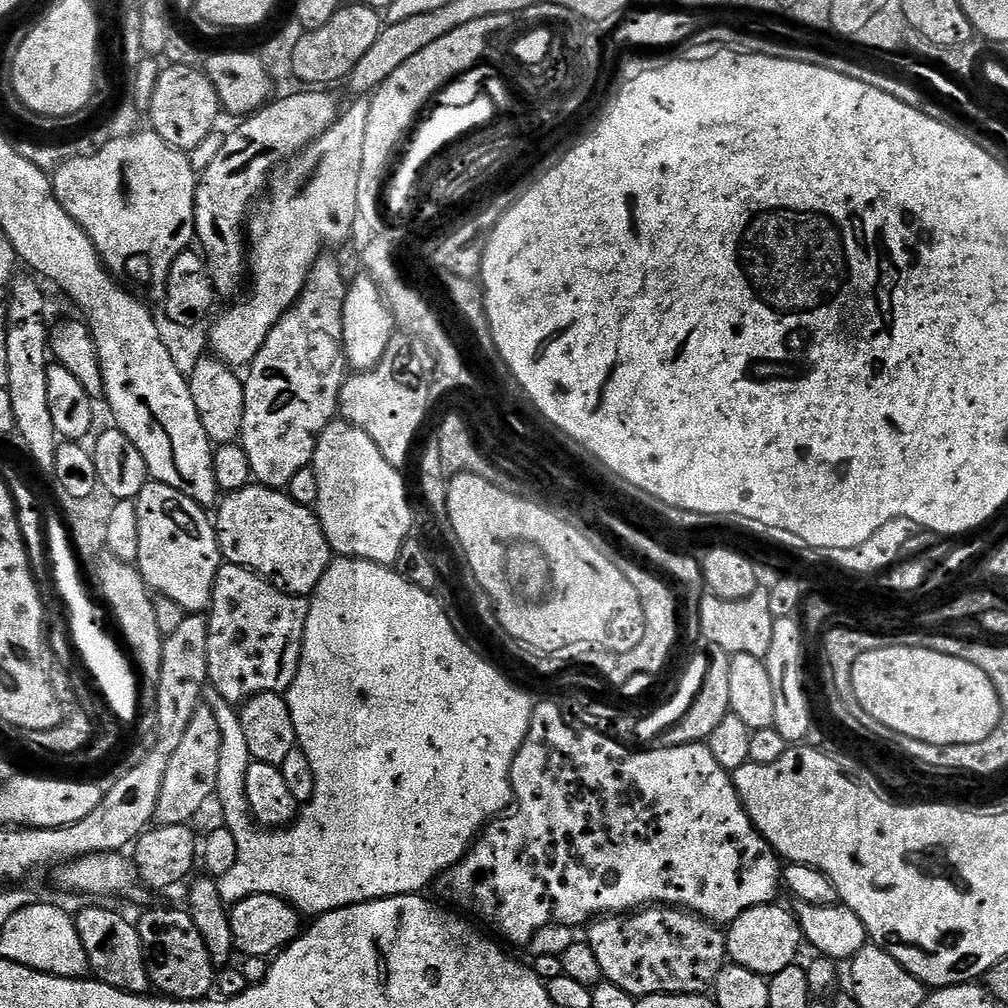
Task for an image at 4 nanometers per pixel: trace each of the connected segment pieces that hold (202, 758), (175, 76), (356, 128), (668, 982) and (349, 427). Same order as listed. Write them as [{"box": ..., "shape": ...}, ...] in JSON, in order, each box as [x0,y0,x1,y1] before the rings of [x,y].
[{"box":[154,706,222,825],"shape":[[[207,706],[197,708],[194,716],[190,718],[190,724],[186,726],[186,734],[182,737],[174,758],[170,758],[170,766],[166,766],[166,776],[162,782],[162,790],[158,794],[154,817],[157,825],[187,825],[188,819],[198,815],[203,810],[204,803],[215,797],[221,742],[222,736],[212,709]]]},{"box":[146,64,222,154],"shape":[[[168,64],[157,78],[157,86],[146,113],[151,131],[157,132],[171,148],[191,154],[207,136],[213,135],[216,119],[222,116],[218,90],[208,73],[199,67]]]},{"box":[208,98,370,370],"shape":[[[356,98],[349,108],[347,105],[341,111],[326,134],[313,140],[271,177],[272,201],[250,224],[247,267],[252,289],[237,304],[230,305],[208,333],[217,360],[236,370],[251,365],[272,327],[296,305],[313,264],[327,249],[324,247],[342,243],[358,224],[358,174],[362,174],[366,118],[370,118],[368,100]]]},{"box":[586,906,728,998],"shape":[[[649,906],[627,914],[601,916],[591,921],[586,931],[586,943],[598,957],[604,980],[635,998],[707,993],[716,983],[728,954],[725,933],[717,925],[675,906]]]},{"box":[311,422,412,566],"shape":[[[333,422],[327,424],[320,432],[320,436],[316,440],[316,449],[314,450],[314,458],[311,462],[311,468],[318,478],[318,498],[314,505],[314,511],[320,518],[320,525],[328,539],[328,545],[332,547],[333,553],[337,557],[347,558],[349,560],[369,560],[375,564],[382,564],[385,566],[395,565],[398,554],[402,550],[402,546],[410,538],[408,532],[412,528],[412,508],[408,505],[408,488],[404,485],[404,480],[401,469],[396,468],[390,462],[386,462],[386,458],[382,458],[382,450],[378,450],[378,446],[374,446],[374,442],[370,442],[370,434],[366,434],[362,430],[358,430],[354,425],[347,422]]]}]

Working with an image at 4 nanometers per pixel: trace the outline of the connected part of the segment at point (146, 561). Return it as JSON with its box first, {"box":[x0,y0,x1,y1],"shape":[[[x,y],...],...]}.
{"box":[135,482,222,614],"shape":[[[150,482],[135,498],[138,510],[138,558],[136,564],[144,575],[144,581],[153,593],[170,598],[184,608],[185,613],[200,614],[212,602],[216,575],[222,563],[220,547],[216,541],[216,529],[201,505],[195,504],[186,494],[165,484]]]}

